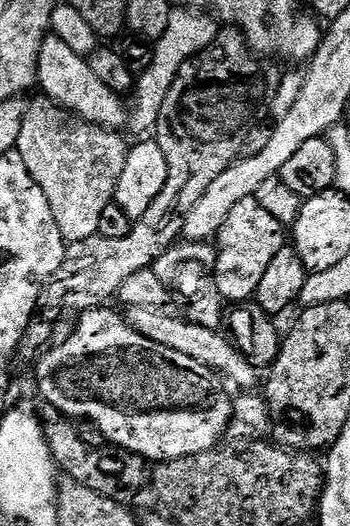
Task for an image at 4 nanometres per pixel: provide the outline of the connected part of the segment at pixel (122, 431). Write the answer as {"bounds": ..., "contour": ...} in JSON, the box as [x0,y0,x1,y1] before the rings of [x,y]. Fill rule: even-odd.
{"bounds":[37,306,233,462],"contour":[[[109,306],[82,312],[78,320],[81,321],[62,344],[54,343],[45,350],[50,352],[40,353],[37,388],[48,407],[57,408],[78,421],[90,420],[110,440],[110,445],[134,452],[146,462],[164,462],[210,452],[222,443],[221,435],[226,435],[233,413],[233,400],[221,389],[222,381],[212,368],[195,362],[195,358],[187,358],[187,354],[179,354],[179,350],[143,338],[143,334],[132,328],[122,313],[120,316],[112,312]]]}

